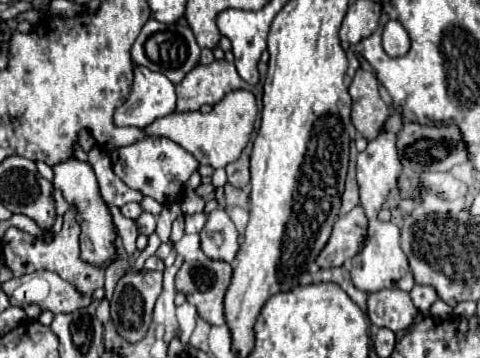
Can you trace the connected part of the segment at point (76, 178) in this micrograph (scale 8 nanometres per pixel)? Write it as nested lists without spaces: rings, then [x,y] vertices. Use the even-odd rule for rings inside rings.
[[[71,158],[63,164],[53,166],[55,178],[53,178],[53,186],[55,190],[61,190],[65,200],[75,206],[77,210],[77,220],[81,224],[81,258],[85,262],[93,262],[93,264],[109,264],[115,258],[115,248],[113,248],[113,240],[115,240],[115,226],[111,220],[111,214],[107,210],[107,204],[103,202],[101,194],[99,194],[99,186],[97,186],[97,178],[93,168],[87,162],[79,162],[77,158]]]

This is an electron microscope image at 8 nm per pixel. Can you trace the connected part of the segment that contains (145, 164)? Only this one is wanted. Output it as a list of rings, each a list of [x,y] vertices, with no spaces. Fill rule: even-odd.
[[[145,138],[141,142],[135,142],[131,146],[123,146],[111,152],[111,166],[113,172],[129,186],[143,196],[151,196],[161,204],[167,204],[169,198],[175,198],[183,192],[183,184],[189,180],[189,176],[197,170],[199,162],[193,154],[189,154],[179,144],[167,140],[167,138]]]

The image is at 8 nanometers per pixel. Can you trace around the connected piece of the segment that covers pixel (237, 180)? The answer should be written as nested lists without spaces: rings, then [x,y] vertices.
[[[249,141],[243,154],[239,156],[239,160],[231,162],[225,166],[225,172],[227,172],[227,182],[233,184],[235,188],[239,190],[245,190],[247,184],[249,184],[249,158],[253,147],[253,141]]]

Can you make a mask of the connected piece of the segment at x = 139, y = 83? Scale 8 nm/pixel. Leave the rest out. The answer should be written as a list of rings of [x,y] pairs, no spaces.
[[[135,66],[135,80],[129,100],[117,108],[117,126],[145,128],[153,120],[163,118],[175,110],[175,86],[159,72],[145,66]]]

